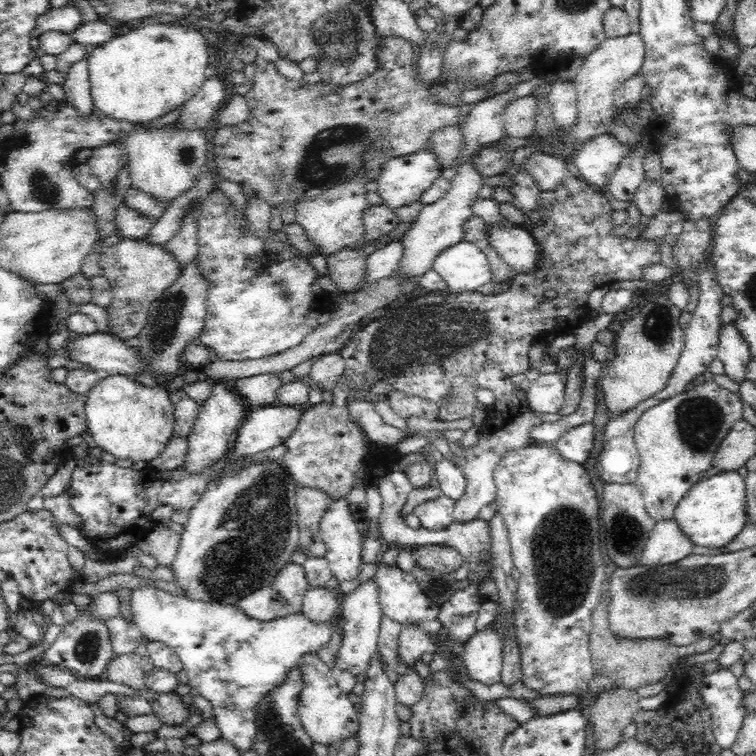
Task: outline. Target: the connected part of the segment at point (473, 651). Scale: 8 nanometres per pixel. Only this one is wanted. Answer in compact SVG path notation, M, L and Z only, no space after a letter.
M490 626L474 633L463 651L464 664L468 668L470 679L486 686L500 683L504 648L504 640Z

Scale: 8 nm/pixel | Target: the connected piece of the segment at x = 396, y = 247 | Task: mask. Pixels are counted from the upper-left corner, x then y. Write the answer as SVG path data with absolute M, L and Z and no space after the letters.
M402 241L386 244L383 248L369 254L365 268L366 286L372 282L378 282L382 278L388 278L397 269L400 259L403 257Z

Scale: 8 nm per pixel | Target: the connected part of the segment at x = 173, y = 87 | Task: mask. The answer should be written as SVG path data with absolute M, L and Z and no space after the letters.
M168 23L147 24L133 28L127 34L118 35L104 46L91 48L88 59L91 97L94 108L104 116L114 120L134 124L147 124L160 118L190 100L209 76L209 48L204 34L194 26Z

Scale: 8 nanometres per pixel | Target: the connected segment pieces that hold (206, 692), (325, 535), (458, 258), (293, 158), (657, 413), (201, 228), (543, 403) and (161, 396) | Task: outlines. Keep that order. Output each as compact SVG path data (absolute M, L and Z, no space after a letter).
M138 587L131 591L131 614L134 621L140 627L142 631L142 637L145 642L162 642L166 647L169 647L178 655L181 664L183 665L183 670L186 672L188 677L188 685L190 685L191 693L190 696L201 696L205 698L212 707L214 707L214 715L216 717L215 721L217 727L220 729L221 737L228 740L232 746L235 746L241 752L250 749L251 744L254 742L254 736L256 736L257 726L256 718L259 712L259 705L261 701L276 688L285 684L286 678L289 673L299 665L301 658L308 653L316 653L331 640L332 633L334 632L331 628L333 620L330 622L324 622L324 624L316 624L310 619L306 618L302 612L289 612L286 616L282 616L276 620L268 620L268 622L260 622L259 620L254 620L250 618L247 614L244 614L235 604L218 604L217 602L200 602L199 600L190 600L185 596L179 596L171 594L170 592L164 591L157 587Z
M335 497L330 501L327 511L322 515L319 524L319 538L326 545L325 557L328 559L331 573L339 581L354 580L360 574L362 563L362 543L364 535L360 534L358 524L352 517L349 502L344 497Z
M458 241L444 249L433 262L433 269L445 280L450 292L477 292L492 280L487 255L476 244Z
M380 36L380 48L378 48L378 61L380 66L376 68L376 72L372 72L368 78L348 84L348 86L338 86L337 84L328 84L327 82L318 82L318 84L308 84L304 79L300 81L288 80L283 75L276 71L273 62L268 62L261 55L258 55L253 62L255 67L255 77L250 82L251 89L244 95L250 107L250 116L246 122L235 125L214 125L211 131L210 140L212 140L211 150L211 166L218 173L218 177L222 180L228 180L239 184L247 200L250 198L262 198L269 203L271 207L285 207L289 204L290 207L295 208L300 200L310 200L322 194L328 188L336 188L338 184L344 184L346 180L354 178L358 172L365 172L369 182L367 187L375 189L374 183L378 180L382 168L384 168L388 160L397 158L403 155L409 155L414 152L419 152L424 149L424 143L431 140L431 134L437 128L459 124L458 123L458 109L460 106L452 106L440 103L436 95L432 95L428 90L430 86L427 84L419 84L415 70L412 69L412 58L414 56L414 49L412 45L403 38L397 36Z
M709 381L663 400L639 416L633 428L640 457L635 483L652 520L657 523L673 518L676 505L702 478L700 472L712 467L720 443L742 415L743 401L738 393Z
M214 190L202 204L196 218L198 225L197 263L207 280L207 310L197 342L212 348L220 360L256 360L294 348L319 324L318 318L330 312L331 297L318 283L318 272L302 251L287 241L280 242L274 232L257 236L248 228L245 218L238 218L235 206L222 191Z
M568 372L541 374L530 382L526 396L533 411L556 414L562 408Z
M100 374L100 382L96 382L86 394L84 408L88 433L92 435L94 445L116 459L130 458L135 463L149 463L158 457L174 431L174 407L167 389L172 378L174 375L167 375L161 385L148 388L130 375Z

